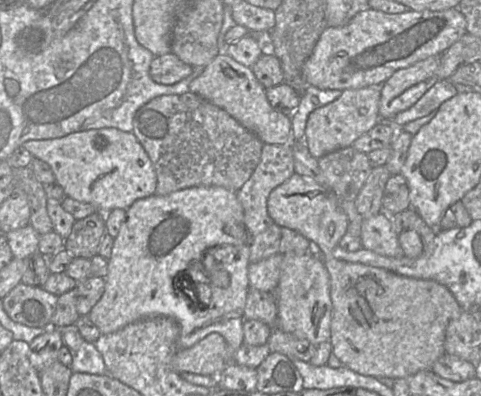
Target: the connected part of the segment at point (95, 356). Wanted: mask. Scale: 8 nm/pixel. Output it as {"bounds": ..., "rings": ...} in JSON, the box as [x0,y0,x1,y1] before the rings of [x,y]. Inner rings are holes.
{"bounds":[59,324,108,374],"rings":[[[76,324],[59,329],[63,345],[69,349],[72,355],[70,368],[73,373],[108,374],[102,355],[93,343],[82,338]]]}

